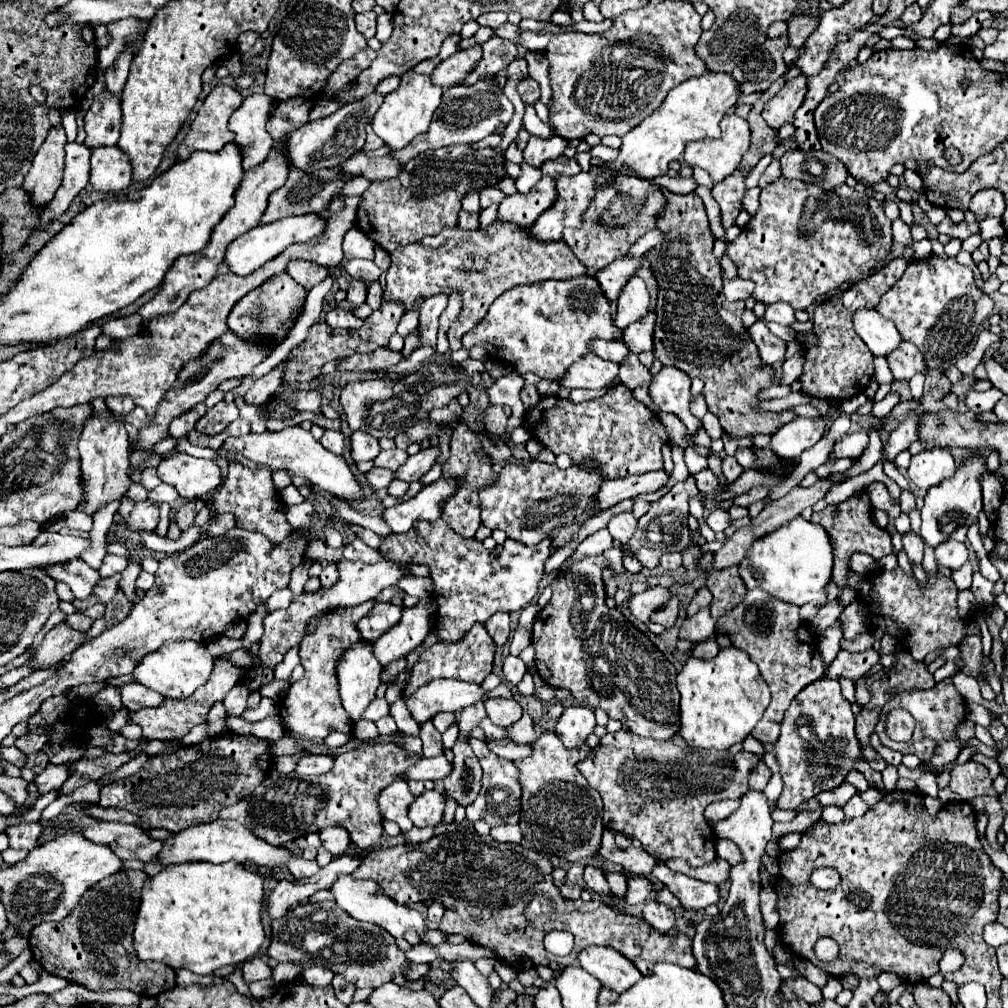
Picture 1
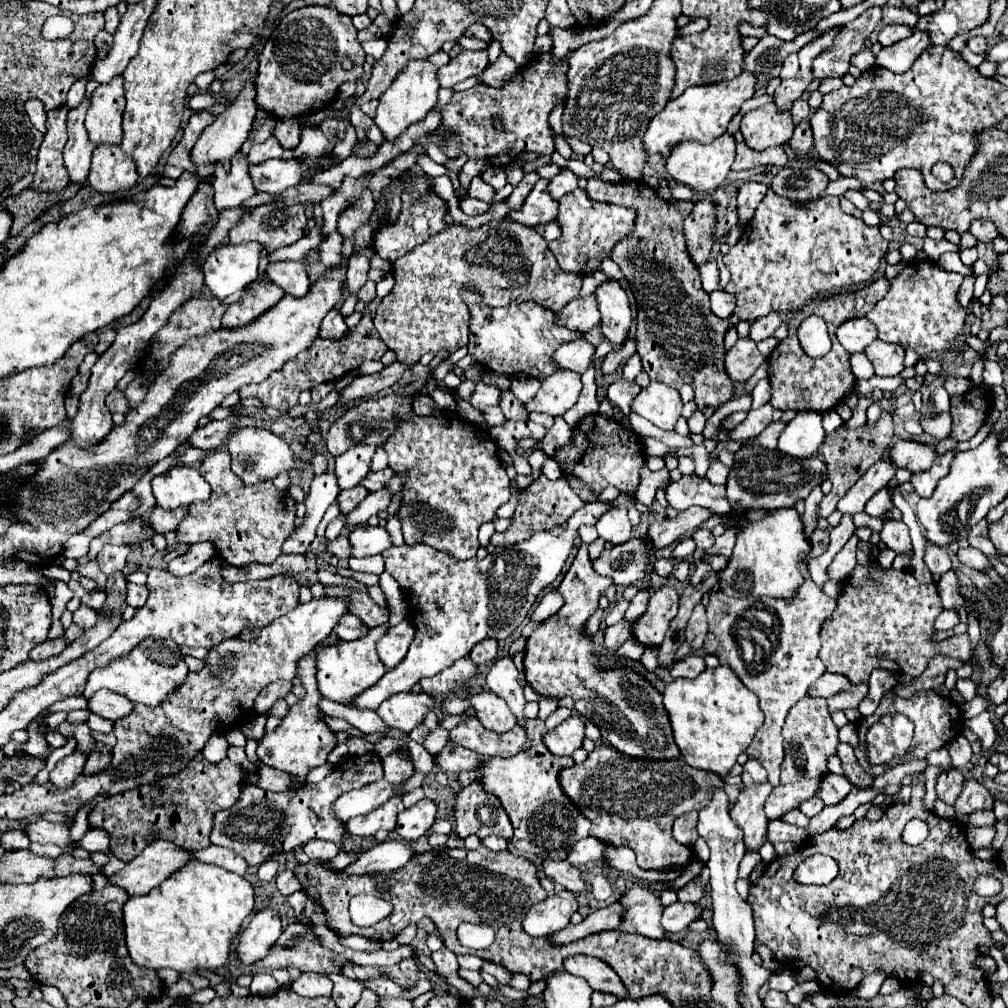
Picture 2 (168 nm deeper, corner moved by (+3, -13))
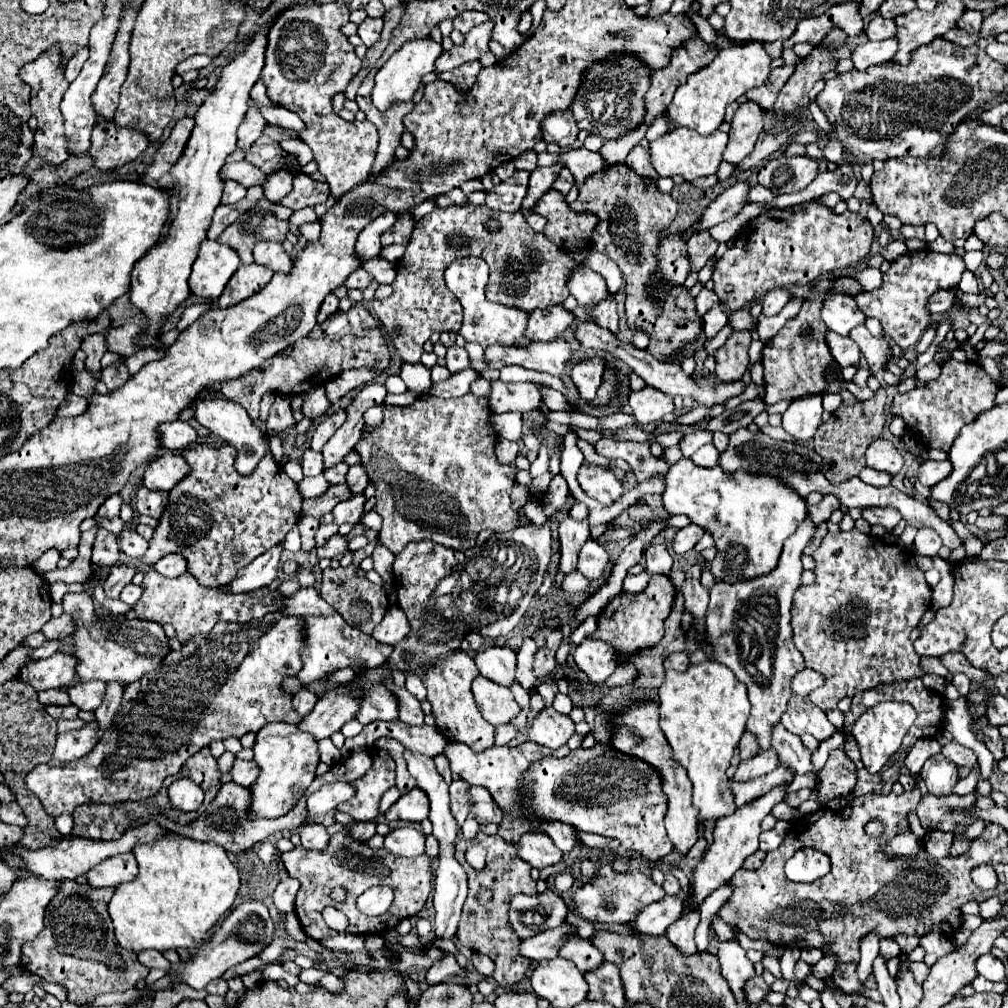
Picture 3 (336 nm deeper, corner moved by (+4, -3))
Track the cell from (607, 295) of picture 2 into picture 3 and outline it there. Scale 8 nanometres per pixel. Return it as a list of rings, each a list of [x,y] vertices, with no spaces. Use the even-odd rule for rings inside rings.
[[[578,265],[578,271],[574,275],[570,275],[570,293],[576,297],[578,305],[592,309],[594,305],[598,305],[600,301],[612,297],[612,293],[608,291],[606,279],[590,269],[586,269],[584,265]]]

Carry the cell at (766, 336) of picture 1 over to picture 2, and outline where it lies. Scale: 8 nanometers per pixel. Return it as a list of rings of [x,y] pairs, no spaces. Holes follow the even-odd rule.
[[[739,339],[731,351],[725,355],[725,367],[727,367],[727,375],[733,381],[745,383],[757,369],[759,365],[765,361],[765,357],[759,353],[755,341],[747,339]]]

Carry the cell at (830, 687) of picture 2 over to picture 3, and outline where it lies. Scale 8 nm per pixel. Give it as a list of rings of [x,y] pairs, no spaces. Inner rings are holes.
[[[804,669],[800,671],[792,681],[792,693],[796,695],[810,695],[814,689],[824,685],[824,677],[818,671]]]

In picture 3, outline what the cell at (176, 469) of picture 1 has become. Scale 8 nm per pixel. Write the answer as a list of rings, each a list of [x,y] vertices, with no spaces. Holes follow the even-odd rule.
[[[164,453],[144,471],[144,485],[152,491],[170,491],[190,473],[180,453]]]

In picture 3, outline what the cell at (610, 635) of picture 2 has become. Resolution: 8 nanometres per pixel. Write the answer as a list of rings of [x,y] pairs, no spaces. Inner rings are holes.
[[[586,637],[574,649],[574,663],[588,675],[594,685],[604,683],[616,669],[614,647],[602,639]]]

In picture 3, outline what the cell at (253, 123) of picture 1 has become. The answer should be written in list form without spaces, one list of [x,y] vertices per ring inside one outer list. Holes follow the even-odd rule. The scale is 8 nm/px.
[[[228,179],[226,181],[226,187],[224,187],[224,193],[222,193],[222,203],[226,205],[232,205],[232,203],[238,203],[242,197],[246,195],[246,187]]]

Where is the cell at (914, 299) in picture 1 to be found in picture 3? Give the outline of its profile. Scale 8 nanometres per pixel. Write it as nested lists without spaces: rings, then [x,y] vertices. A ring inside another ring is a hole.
[[[930,249],[912,251],[892,263],[892,267],[884,273],[882,287],[856,295],[856,303],[866,313],[866,317],[876,317],[882,323],[882,329],[890,339],[894,339],[900,347],[910,349],[916,347],[922,333],[932,325],[932,315],[926,309],[930,295],[958,285],[964,269],[964,259],[954,253],[944,255]]]

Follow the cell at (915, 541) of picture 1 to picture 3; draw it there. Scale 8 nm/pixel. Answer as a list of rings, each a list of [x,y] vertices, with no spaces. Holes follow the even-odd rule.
[[[870,507],[870,509],[864,509],[862,517],[870,525],[882,525],[888,531],[892,531],[900,523],[900,519],[902,519],[898,515],[898,511],[894,511],[892,507]]]

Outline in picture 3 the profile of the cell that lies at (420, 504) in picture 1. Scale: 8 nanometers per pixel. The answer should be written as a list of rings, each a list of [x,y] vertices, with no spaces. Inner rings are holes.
[[[334,535],[324,547],[318,547],[318,557],[336,557],[348,551],[348,541],[342,535]]]

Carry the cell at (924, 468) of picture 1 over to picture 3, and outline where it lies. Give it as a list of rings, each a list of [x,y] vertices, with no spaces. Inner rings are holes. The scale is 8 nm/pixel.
[[[926,459],[920,469],[918,469],[918,481],[926,487],[932,487],[934,483],[938,483],[940,479],[944,479],[946,475],[950,475],[952,467],[950,461],[934,461],[934,459]]]

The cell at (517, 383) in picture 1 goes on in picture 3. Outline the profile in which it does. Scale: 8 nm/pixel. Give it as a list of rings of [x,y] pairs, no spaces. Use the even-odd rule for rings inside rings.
[[[464,369],[464,371],[454,373],[448,381],[434,383],[430,393],[438,395],[438,397],[444,397],[444,399],[448,399],[448,397],[462,397],[462,395],[470,393],[470,385],[476,379],[480,379],[480,375],[474,369]]]

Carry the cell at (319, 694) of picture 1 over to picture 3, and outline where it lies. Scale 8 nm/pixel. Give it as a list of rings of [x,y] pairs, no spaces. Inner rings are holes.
[[[270,723],[262,727],[256,735],[254,743],[254,761],[262,769],[258,783],[250,787],[254,795],[254,803],[250,805],[250,813],[258,817],[278,817],[286,815],[298,799],[304,795],[312,779],[316,777],[316,765],[320,761],[318,753],[318,739],[310,733],[300,735],[298,725],[290,723]]]

